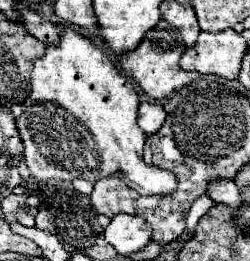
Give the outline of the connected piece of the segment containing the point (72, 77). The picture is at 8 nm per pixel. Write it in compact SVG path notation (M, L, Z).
M61 27L61 33L63 37L59 45L47 47L47 53L35 61L31 95L23 103L23 115L17 119L17 129L25 145L23 153L31 175L41 181L57 177L65 181L87 179L89 183L117 175L139 195L171 195L177 189L175 175L143 161L143 145L147 135L137 125L139 95L131 79L121 75L99 47L95 47L89 39L79 37L71 27Z

